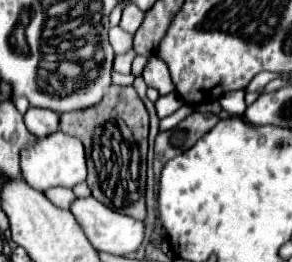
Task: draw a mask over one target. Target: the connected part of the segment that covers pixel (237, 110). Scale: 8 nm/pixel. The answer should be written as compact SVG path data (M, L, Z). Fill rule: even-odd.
M243 90L227 92L219 98L221 107L228 113L243 115L246 110L244 100L245 92Z

